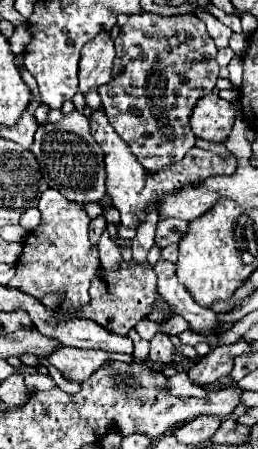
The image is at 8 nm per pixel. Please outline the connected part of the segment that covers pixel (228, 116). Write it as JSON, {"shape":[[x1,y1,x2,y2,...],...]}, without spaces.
{"shape":[[209,93,207,97,199,99,199,105,195,105,191,113,191,129,195,137,223,143,231,133,235,117,237,113,229,101,221,99,215,93]]}

